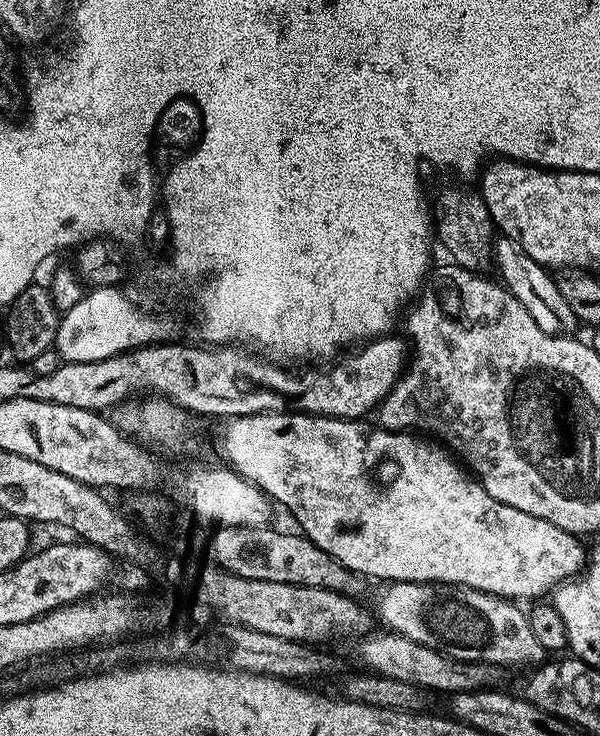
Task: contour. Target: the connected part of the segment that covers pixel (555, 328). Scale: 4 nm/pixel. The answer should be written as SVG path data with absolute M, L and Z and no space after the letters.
M503 234L497 235L492 245L492 255L494 268L500 271L499 279L503 286L526 310L526 314L534 318L534 323L541 330L546 330L546 334L551 336L559 336L568 330L571 324L577 323L574 310L570 310L570 306L566 306L566 298L562 298L557 277L543 264L534 262L534 258L530 258L530 254L526 254L526 250L518 246L518 242L514 242L509 236Z

